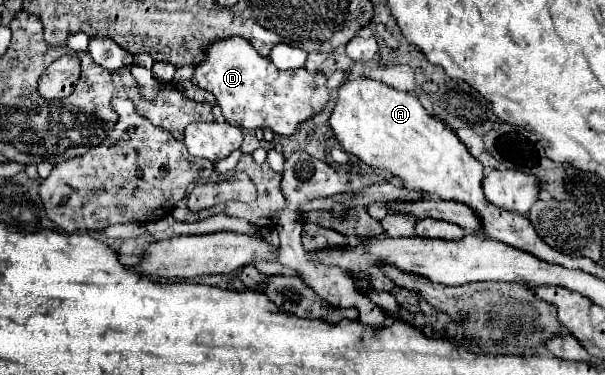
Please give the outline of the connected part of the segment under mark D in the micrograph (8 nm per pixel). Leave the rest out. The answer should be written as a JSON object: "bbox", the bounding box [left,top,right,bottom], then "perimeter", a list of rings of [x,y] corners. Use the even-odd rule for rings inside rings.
{"bbox":[194,37,330,135],"perimeter":[[[226,37],[206,47],[204,59],[194,67],[194,83],[216,97],[228,123],[244,129],[272,129],[290,135],[296,127],[320,111],[330,99],[324,75],[312,75],[304,67],[280,71],[260,57],[244,37]]]}

